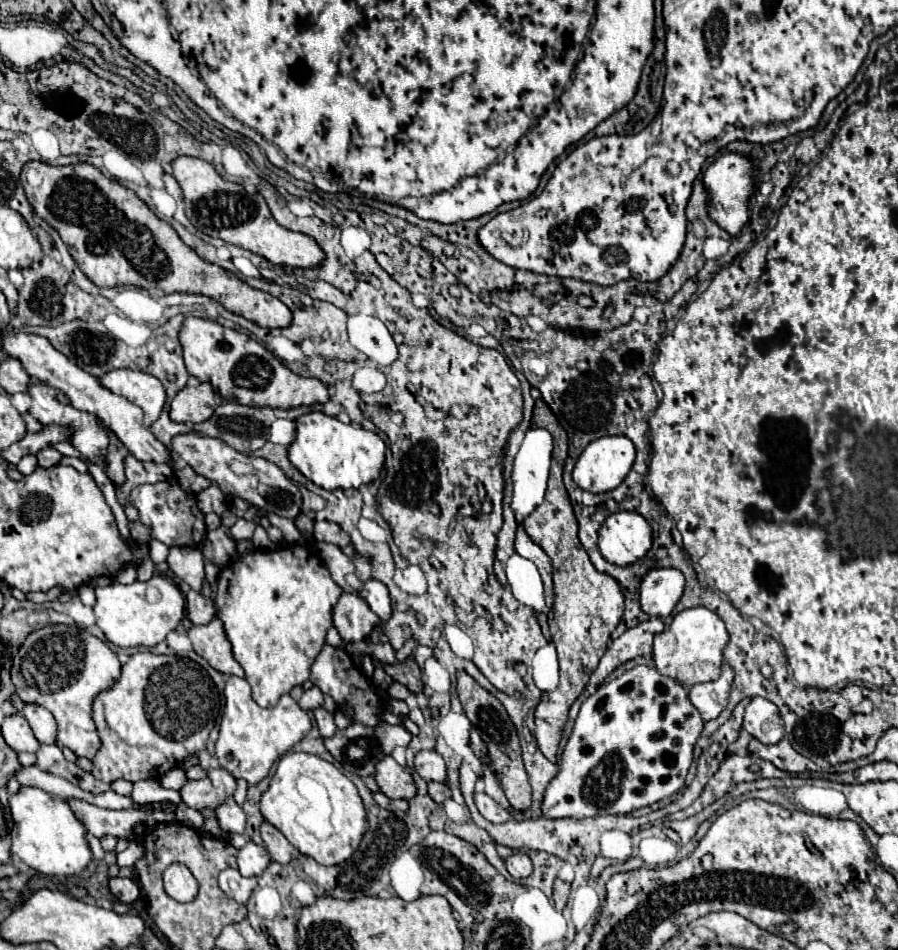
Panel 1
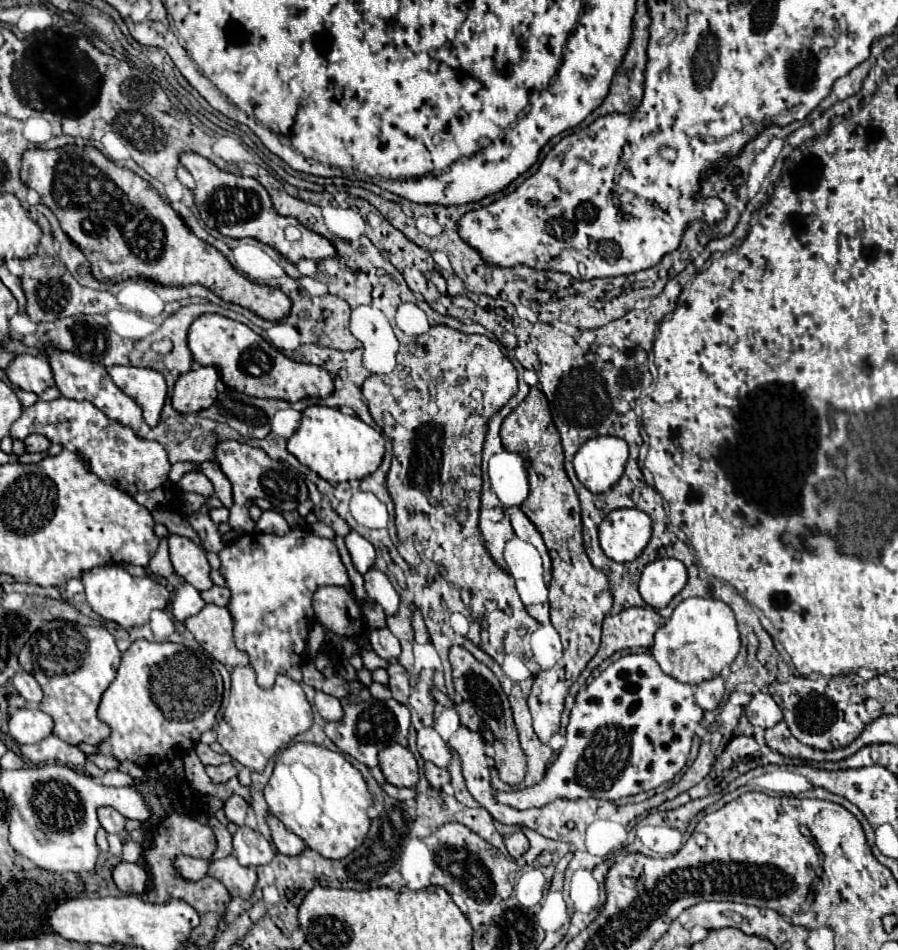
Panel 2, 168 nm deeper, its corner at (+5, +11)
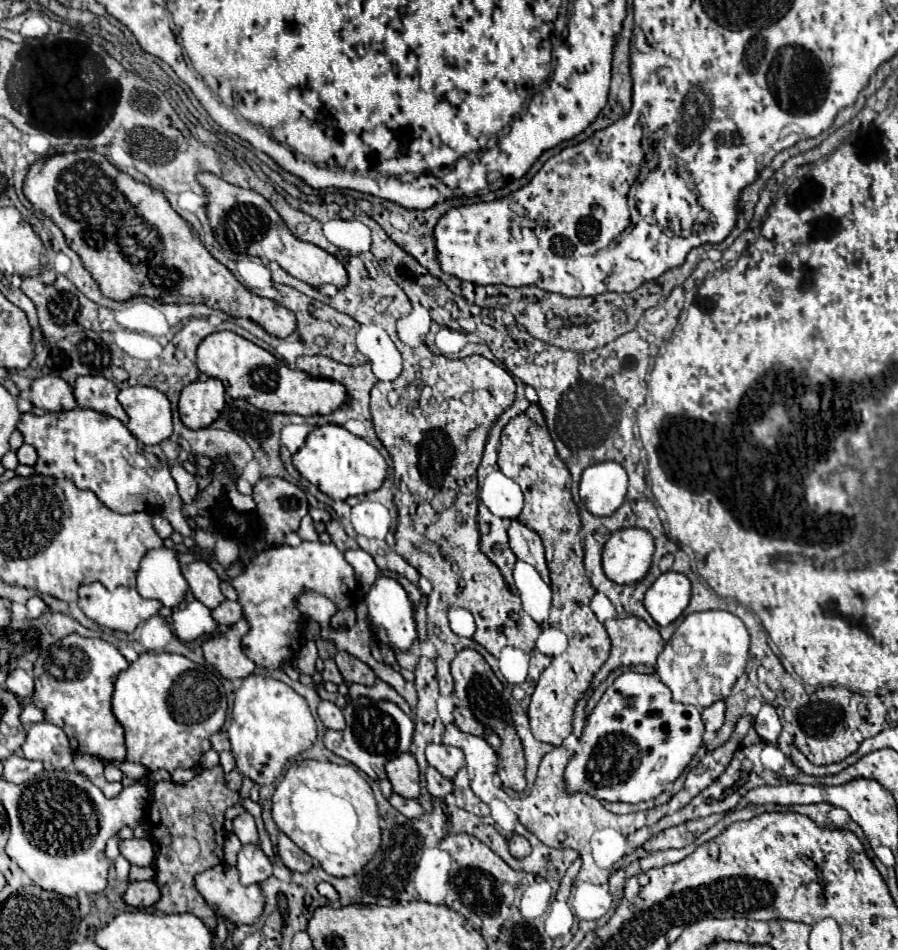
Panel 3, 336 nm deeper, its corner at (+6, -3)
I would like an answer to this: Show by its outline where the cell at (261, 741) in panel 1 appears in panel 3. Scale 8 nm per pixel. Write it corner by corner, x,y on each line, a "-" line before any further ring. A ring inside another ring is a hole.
252,673
236,691
228,739
236,769
256,785
268,785
282,773
286,761
312,747
316,741
316,723
302,695
282,681

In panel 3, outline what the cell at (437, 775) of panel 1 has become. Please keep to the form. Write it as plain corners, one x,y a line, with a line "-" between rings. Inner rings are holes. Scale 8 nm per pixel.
430,743
426,747
426,759
428,759
428,765
432,765
438,773
442,773
448,779
454,779
458,769
464,765
462,751
456,747
450,747
450,745

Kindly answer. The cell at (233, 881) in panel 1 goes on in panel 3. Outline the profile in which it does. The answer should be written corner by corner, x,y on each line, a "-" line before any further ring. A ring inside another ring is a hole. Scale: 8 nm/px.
220,863
196,875
194,881
206,903
220,909
228,919
252,925
264,909
264,895
260,887
242,885
236,867

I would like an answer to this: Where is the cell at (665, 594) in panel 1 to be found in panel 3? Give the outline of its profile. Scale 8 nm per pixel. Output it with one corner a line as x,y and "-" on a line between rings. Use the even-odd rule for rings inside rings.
666,571
646,591
644,607
650,617
666,627
682,615
690,603
690,581
684,573

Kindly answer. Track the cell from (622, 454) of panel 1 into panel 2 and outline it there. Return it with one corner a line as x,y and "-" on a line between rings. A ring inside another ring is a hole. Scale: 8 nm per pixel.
595,437
589,439
575,455
573,465
579,481
591,493
609,491
623,475
629,449
623,439

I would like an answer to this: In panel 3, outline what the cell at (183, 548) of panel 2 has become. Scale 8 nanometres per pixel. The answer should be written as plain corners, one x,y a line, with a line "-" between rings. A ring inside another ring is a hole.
192,561
188,565
182,565
182,575
192,595
202,601
208,609
214,609
226,599
220,591
220,579
216,571
206,561

